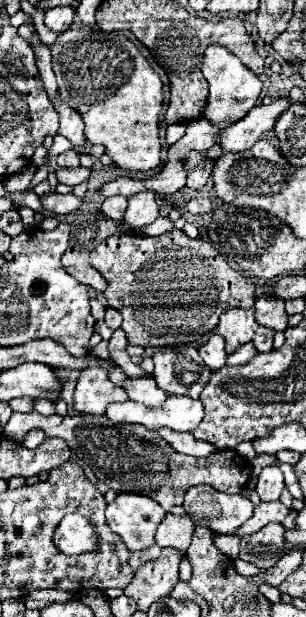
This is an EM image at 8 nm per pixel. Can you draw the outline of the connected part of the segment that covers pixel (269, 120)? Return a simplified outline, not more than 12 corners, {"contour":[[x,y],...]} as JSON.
{"contour":[[289,99],[253,107],[217,135],[223,153],[241,153],[271,131]]}

